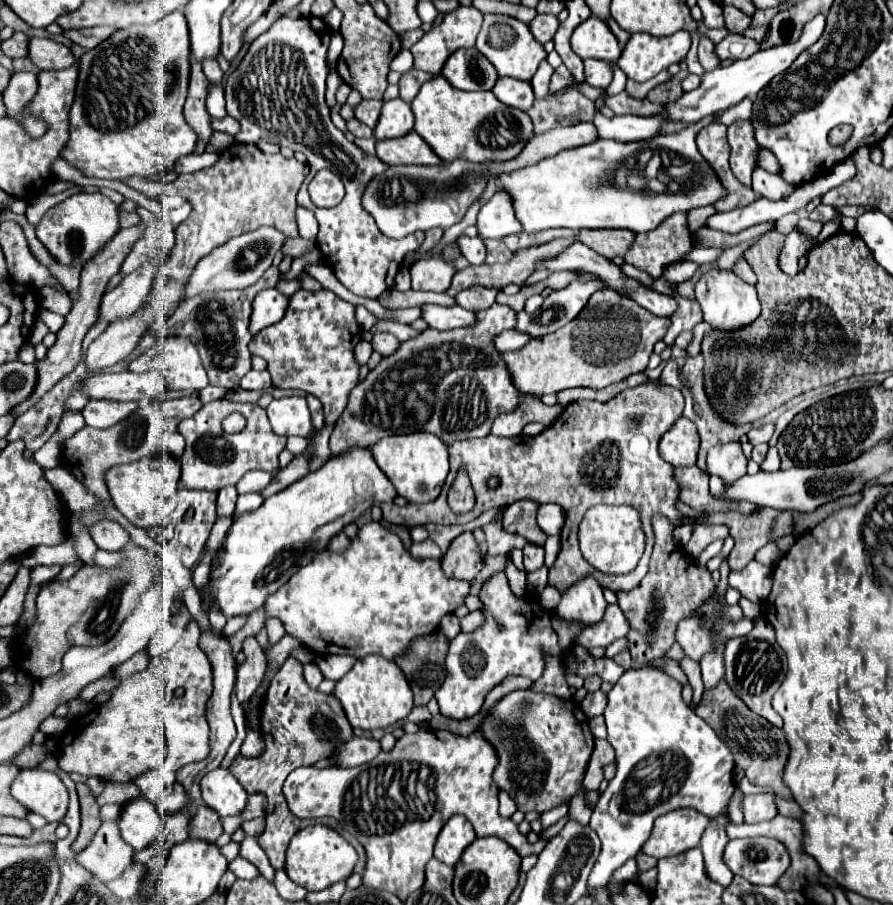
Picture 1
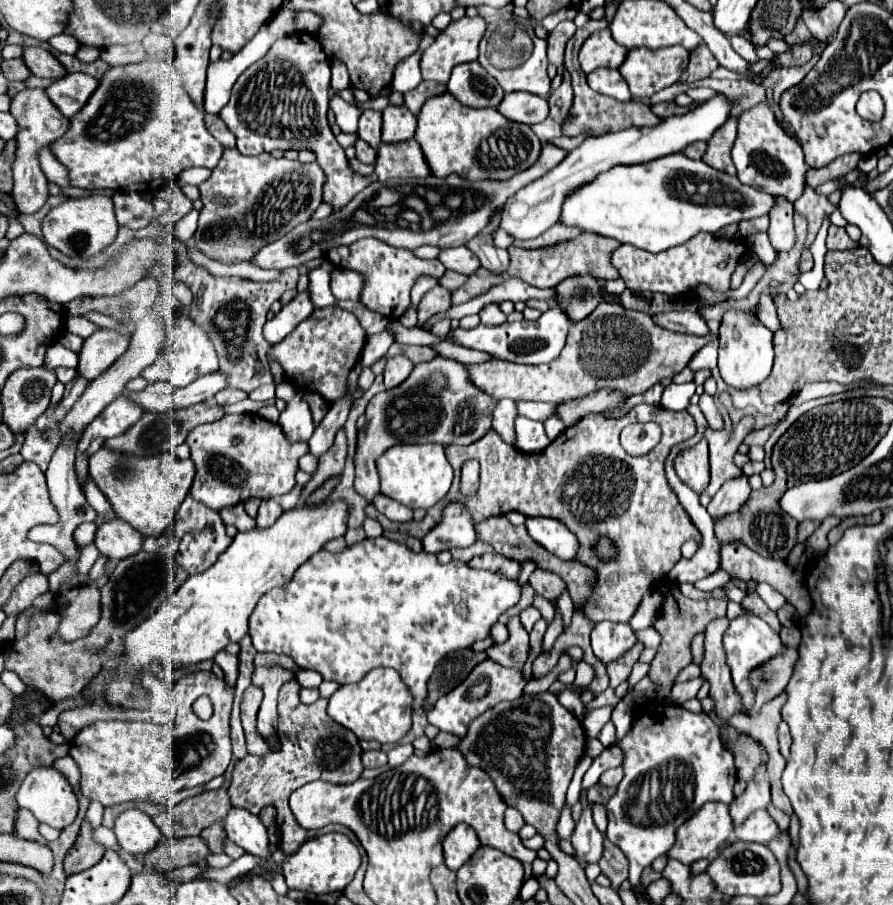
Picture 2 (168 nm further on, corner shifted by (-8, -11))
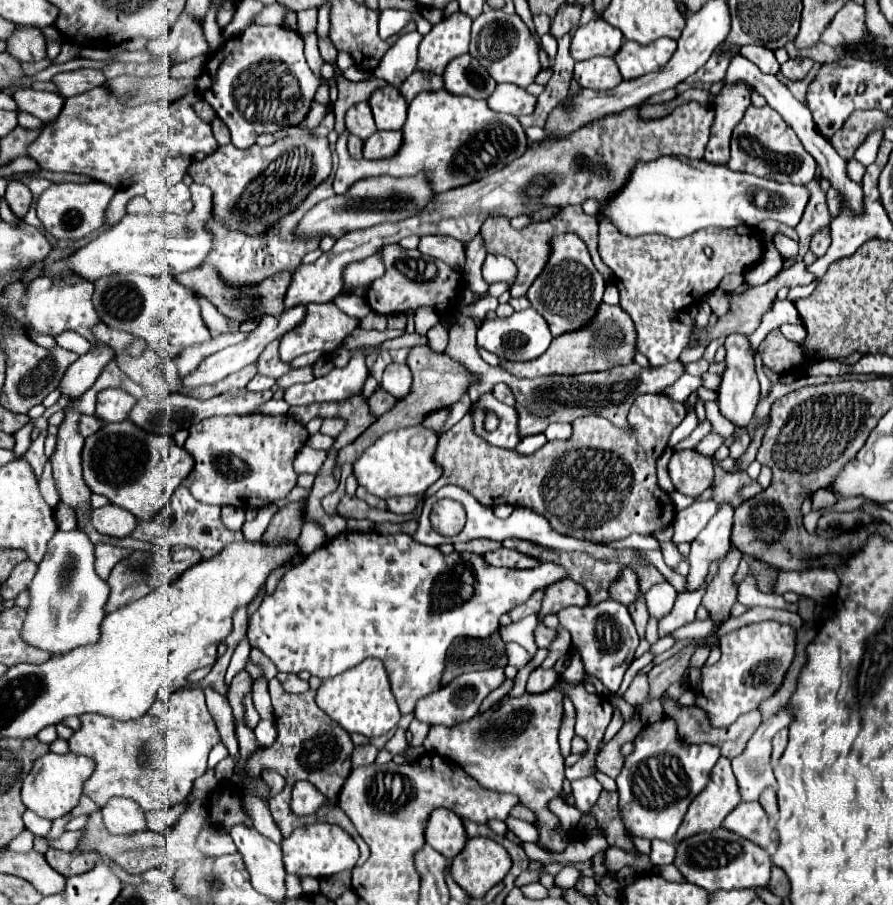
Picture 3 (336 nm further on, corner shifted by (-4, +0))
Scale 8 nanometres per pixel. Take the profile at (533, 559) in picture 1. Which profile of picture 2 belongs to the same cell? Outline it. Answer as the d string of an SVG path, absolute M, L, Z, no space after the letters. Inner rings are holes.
M537 569L531 579L529 579L531 587L535 589L537 595L545 597L547 601L557 601L561 597L561 593L567 589L567 585L563 583L563 579L559 579L559 575L555 573L549 573L549 571L541 571Z

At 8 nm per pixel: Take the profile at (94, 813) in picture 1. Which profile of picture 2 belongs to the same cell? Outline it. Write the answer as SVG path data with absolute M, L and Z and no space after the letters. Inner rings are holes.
M83 821L83 827L79 829L79 839L75 841L75 847L71 847L71 851L67 853L67 859L63 861L67 875L85 871L99 863L99 859L103 857L105 849L91 839L91 833L93 833L91 825Z

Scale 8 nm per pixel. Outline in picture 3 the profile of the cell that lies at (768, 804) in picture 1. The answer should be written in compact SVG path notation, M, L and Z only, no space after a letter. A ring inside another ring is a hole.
M741 802L723 820L723 828L733 830L747 840L753 840L761 848L767 848L773 838L773 828L759 802Z

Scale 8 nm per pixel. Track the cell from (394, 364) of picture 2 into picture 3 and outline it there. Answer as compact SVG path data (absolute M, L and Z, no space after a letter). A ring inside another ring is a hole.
M389 364L383 372L383 380L381 380L381 388L387 390L389 394L393 394L395 398L405 398L409 394L411 388L411 370L407 364Z

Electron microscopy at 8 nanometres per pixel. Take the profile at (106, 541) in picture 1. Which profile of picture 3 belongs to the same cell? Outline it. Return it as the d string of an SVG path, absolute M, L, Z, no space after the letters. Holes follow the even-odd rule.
M107 504L91 512L91 524L99 534L125 538L135 530L137 518L115 504Z

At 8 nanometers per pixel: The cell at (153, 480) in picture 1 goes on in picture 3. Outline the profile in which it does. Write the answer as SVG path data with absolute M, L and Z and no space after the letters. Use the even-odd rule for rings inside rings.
M129 420L101 426L93 436L85 438L83 446L83 480L89 486L89 490L107 496L111 504L129 510L137 520L151 520L157 512L161 512L161 508L169 502L177 486L189 476L193 464L193 456L189 456L185 448L179 448L171 436L147 434Z

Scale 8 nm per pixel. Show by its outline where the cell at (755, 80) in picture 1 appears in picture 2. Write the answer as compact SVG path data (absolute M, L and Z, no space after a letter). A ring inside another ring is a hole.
M713 95L707 99L701 107L689 111L681 117L669 117L657 127L631 127L623 129L619 133L607 133L599 137L585 139L577 149L573 149L555 169L551 169L541 179L525 185L515 195L511 195L505 203L501 229L505 229L515 239L535 239L549 227L553 227L559 221L559 211L563 205L563 199L571 195L571 191L577 191L583 187L583 183L591 183L595 175L609 171L617 165L633 165L633 163L647 163L653 159L659 159L663 155L679 153L687 145L695 141L709 141L711 135L727 121L729 117L729 101L723 95Z

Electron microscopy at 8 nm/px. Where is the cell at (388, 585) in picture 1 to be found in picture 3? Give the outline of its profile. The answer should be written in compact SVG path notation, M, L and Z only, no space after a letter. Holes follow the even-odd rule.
M343 532L307 554L297 566L291 566L273 594L265 592L263 602L249 616L247 640L267 654L279 672L299 674L307 670L321 680L343 674L365 658L379 658L389 672L401 714L409 714L419 698L439 688L445 652L453 638L487 638L495 634L501 614L523 604L537 588L543 590L565 576L565 568L553 562L543 562L531 570L497 568L469 552L443 554L439 548L415 542L409 534Z

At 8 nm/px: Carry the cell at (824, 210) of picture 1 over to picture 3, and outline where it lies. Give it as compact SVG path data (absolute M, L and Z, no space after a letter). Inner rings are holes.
M827 226L827 228L815 232L815 236L811 238L809 250L811 250L815 256L823 256L829 246L831 246L831 230L829 230L829 226Z

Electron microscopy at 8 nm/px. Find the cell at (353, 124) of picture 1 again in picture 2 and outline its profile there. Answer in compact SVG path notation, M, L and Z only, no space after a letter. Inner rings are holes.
M357 139L357 141L355 141L355 157L357 157L361 163L373 165L373 163L375 163L375 157L377 157L377 151L375 151L371 145L367 145L367 143L363 143L361 139Z

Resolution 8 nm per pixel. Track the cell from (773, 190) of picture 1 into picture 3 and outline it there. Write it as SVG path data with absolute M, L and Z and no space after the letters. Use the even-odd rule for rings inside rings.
M777 234L777 236L773 236L773 242L775 242L775 246L777 246L777 250L781 252L783 258L789 258L789 256L797 254L797 242L791 240L789 236Z

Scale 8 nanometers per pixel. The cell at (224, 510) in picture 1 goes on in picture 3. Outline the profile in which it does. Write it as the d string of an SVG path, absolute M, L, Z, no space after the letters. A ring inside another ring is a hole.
M269 504L269 506L263 506L257 514L255 520L251 522L245 522L243 524L243 534L247 540L259 540L263 536L263 532L267 530L267 524L271 520L271 516L277 512L277 506L275 504Z

